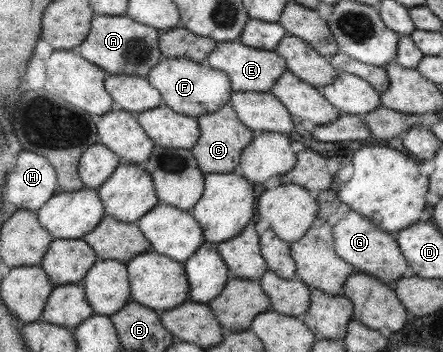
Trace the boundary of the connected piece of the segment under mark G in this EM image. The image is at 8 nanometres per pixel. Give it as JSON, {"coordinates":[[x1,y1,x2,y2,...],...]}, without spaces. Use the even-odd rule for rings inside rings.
{"coordinates":[[349,210,333,228,333,244,335,244,335,254,347,264,355,268,356,272,373,274,375,278,383,282,395,282,395,278,401,278,403,272,409,268,405,258,401,256,397,242,387,232,375,228,367,218,359,216,357,212]]}

